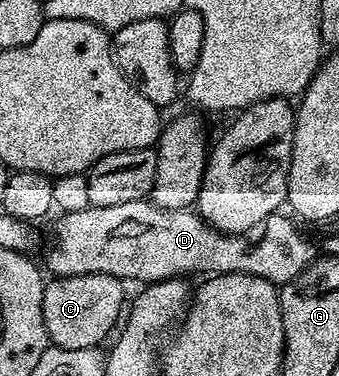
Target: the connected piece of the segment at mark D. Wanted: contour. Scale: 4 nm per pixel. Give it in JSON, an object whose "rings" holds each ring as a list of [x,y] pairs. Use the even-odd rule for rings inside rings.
{"rings":[[[149,198],[137,199],[136,201],[124,201],[124,205],[104,205],[103,207],[89,207],[88,209],[80,209],[80,213],[65,213],[61,216],[62,220],[54,227],[54,248],[50,251],[50,256],[47,257],[46,263],[50,266],[50,275],[61,277],[63,275],[91,275],[92,273],[100,273],[101,275],[111,275],[123,281],[129,279],[139,279],[139,284],[149,285],[159,283],[165,279],[177,279],[179,277],[191,277],[190,275],[198,275],[201,271],[210,271],[211,276],[216,275],[231,275],[232,273],[240,273],[241,275],[255,275],[261,279],[267,279],[269,283],[281,285],[290,283],[302,271],[306,270],[316,258],[316,247],[313,242],[310,243],[302,236],[302,231],[297,227],[299,224],[295,222],[289,214],[275,213],[270,215],[264,221],[257,223],[248,229],[242,231],[239,235],[227,235],[225,231],[217,231],[213,225],[205,218],[202,219],[197,215],[197,210],[194,209],[168,209],[167,207],[157,207]]]}

